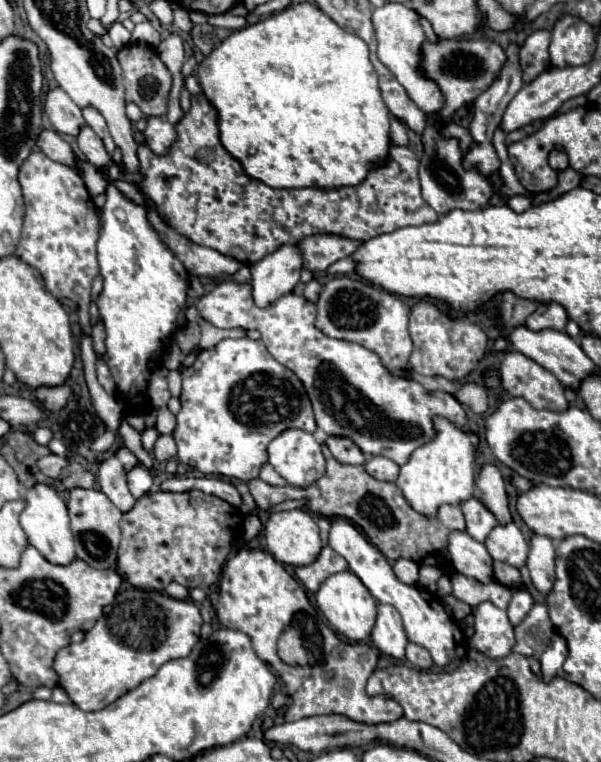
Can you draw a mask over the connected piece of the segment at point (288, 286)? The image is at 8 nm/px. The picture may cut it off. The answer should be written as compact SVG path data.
M282 244L278 250L250 266L254 302L264 308L294 290L302 272L302 250L298 244Z

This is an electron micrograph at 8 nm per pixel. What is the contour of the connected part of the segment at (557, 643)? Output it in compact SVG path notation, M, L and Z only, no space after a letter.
M554 634L550 646L540 656L542 676L544 676L546 682L550 678L554 678L556 674L560 674L560 670L564 666L564 660L566 660L566 638L562 638L562 634Z

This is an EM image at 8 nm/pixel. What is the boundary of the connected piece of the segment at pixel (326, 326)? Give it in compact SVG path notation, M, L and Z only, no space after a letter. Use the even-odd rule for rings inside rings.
M334 276L324 284L316 306L316 328L326 336L350 340L376 352L388 370L408 368L408 356L412 352L412 340L408 334L408 306L396 294L372 286L360 278Z

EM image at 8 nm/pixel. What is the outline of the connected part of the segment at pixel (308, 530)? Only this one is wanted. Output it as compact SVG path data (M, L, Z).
M306 510L272 512L264 534L268 552L282 564L310 564L322 550L318 524Z

